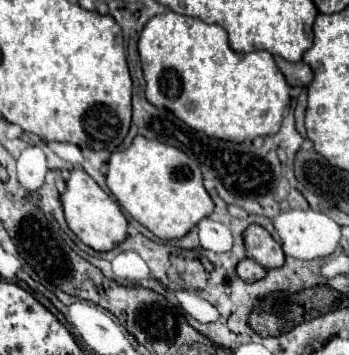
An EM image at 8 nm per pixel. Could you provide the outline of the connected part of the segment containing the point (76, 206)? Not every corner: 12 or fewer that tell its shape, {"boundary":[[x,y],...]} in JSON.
{"boundary":[[85,170],[61,194],[67,226],[109,252],[127,238],[119,204]]}

